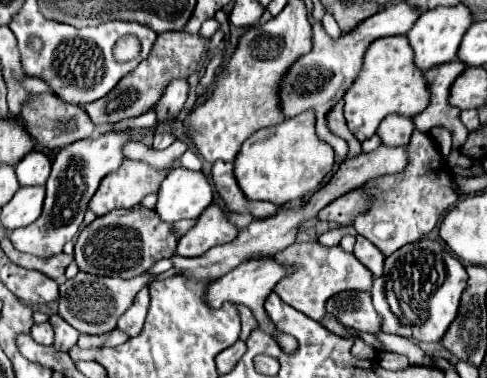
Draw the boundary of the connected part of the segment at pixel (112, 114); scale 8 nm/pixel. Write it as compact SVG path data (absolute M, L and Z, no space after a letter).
M163 32L157 36L157 42L145 62L141 62L131 74L127 74L103 100L91 102L85 106L89 118L95 124L113 124L123 118L139 116L147 112L163 94L165 86L173 78L187 78L195 72L201 52L205 50L209 40L199 38L199 34L187 34L187 32Z

